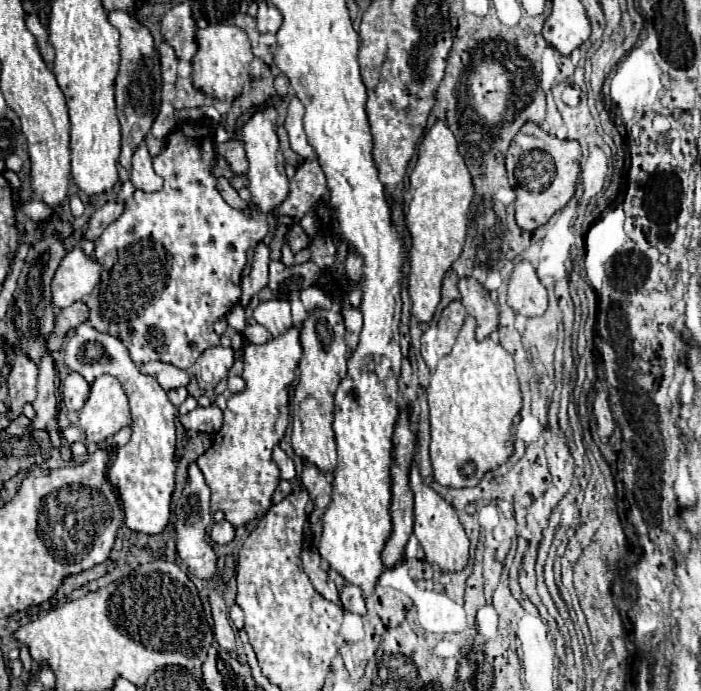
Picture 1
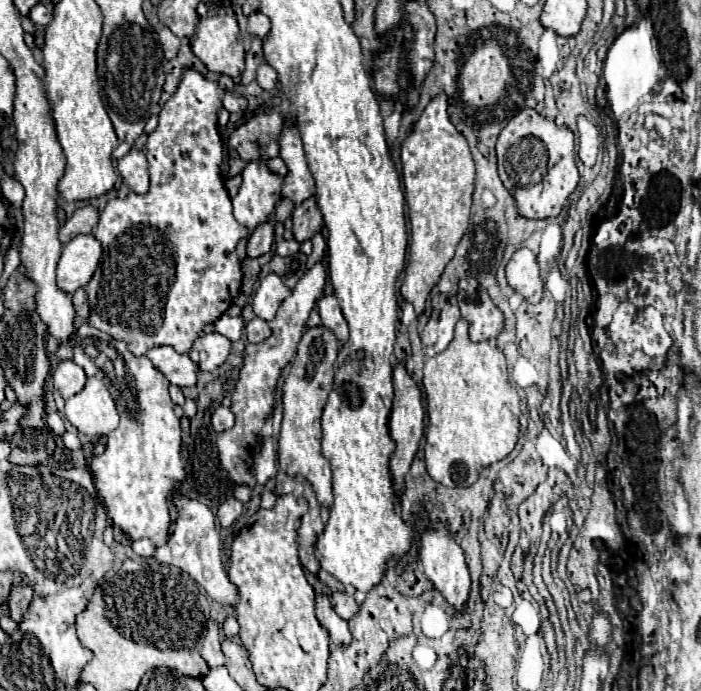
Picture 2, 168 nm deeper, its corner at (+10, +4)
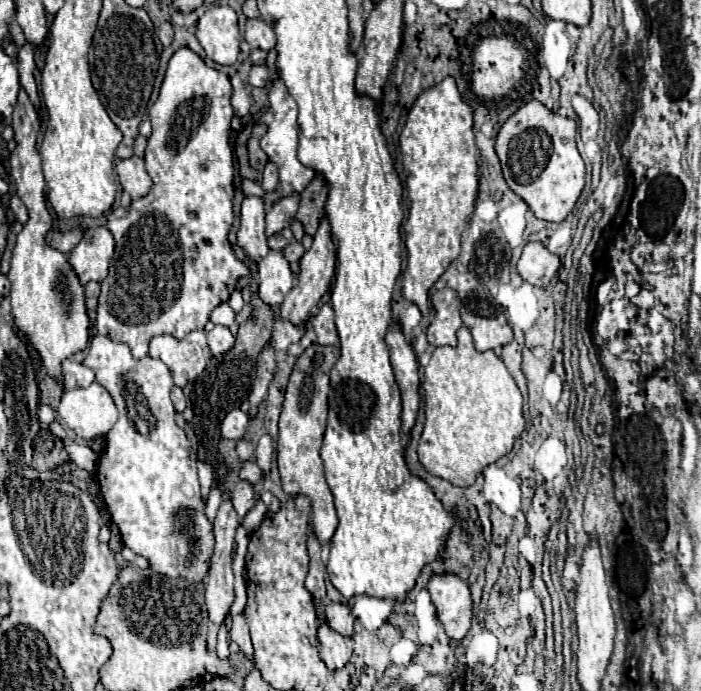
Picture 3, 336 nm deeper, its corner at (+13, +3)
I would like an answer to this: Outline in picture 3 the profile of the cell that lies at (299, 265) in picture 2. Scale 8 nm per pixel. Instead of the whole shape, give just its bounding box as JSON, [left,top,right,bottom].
[284,242,304,276]

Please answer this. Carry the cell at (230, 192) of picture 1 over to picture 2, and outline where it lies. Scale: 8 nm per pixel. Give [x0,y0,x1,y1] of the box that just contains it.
[233,161,281,231]

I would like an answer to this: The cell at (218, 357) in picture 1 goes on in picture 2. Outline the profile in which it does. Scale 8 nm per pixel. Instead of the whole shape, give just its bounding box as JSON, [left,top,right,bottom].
[189,333,231,371]

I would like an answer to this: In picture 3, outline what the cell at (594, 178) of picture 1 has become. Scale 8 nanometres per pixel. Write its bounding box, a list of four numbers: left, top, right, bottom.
[572,96,598,142]

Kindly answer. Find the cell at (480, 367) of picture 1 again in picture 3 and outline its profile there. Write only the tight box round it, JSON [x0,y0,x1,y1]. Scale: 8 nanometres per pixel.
[418,326,524,486]

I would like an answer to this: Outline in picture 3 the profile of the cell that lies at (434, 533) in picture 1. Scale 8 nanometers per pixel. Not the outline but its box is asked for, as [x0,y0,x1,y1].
[428,572,472,640]

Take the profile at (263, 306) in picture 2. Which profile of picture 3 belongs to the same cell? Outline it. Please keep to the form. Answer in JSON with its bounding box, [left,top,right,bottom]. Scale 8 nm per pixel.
[258,250,294,308]

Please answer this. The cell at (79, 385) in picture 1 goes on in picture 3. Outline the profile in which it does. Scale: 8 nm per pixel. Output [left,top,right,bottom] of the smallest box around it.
[62,358,94,390]

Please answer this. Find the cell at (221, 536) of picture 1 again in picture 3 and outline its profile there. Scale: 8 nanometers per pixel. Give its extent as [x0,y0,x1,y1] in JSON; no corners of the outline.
[232,480,254,520]

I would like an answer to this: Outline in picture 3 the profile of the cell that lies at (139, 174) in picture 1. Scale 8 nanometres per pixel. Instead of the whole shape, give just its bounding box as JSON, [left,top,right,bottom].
[116,156,152,198]

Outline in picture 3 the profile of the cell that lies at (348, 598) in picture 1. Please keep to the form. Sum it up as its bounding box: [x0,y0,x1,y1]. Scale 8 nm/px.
[326,602,354,636]

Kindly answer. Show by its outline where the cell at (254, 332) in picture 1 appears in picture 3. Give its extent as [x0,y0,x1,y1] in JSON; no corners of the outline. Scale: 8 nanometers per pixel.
[268,316,304,350]

